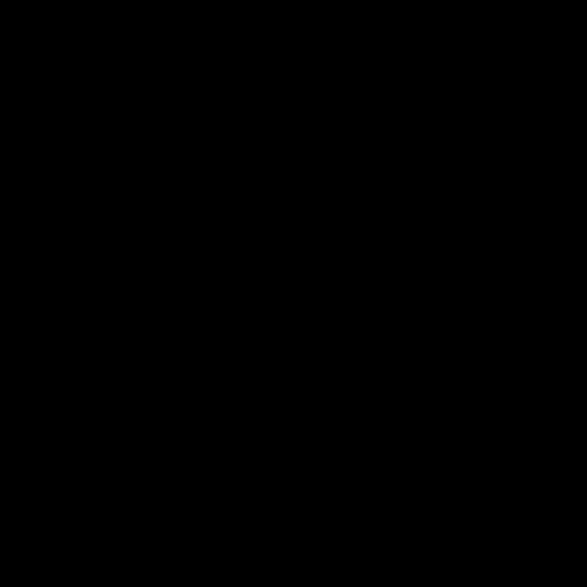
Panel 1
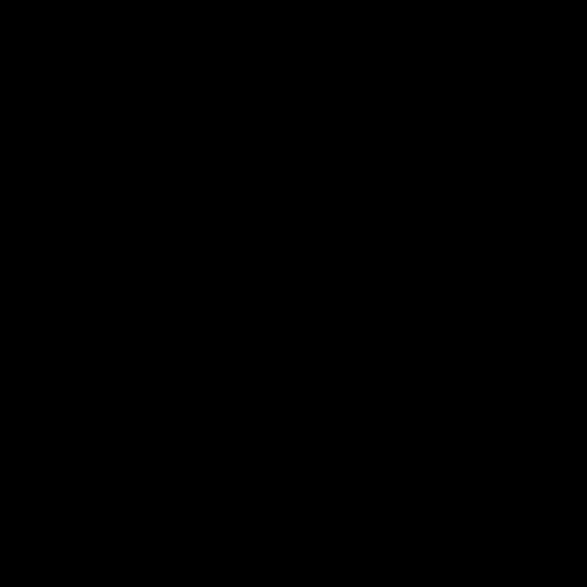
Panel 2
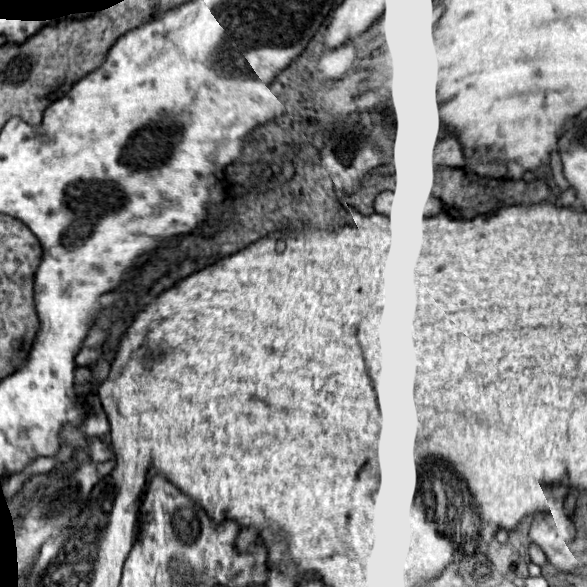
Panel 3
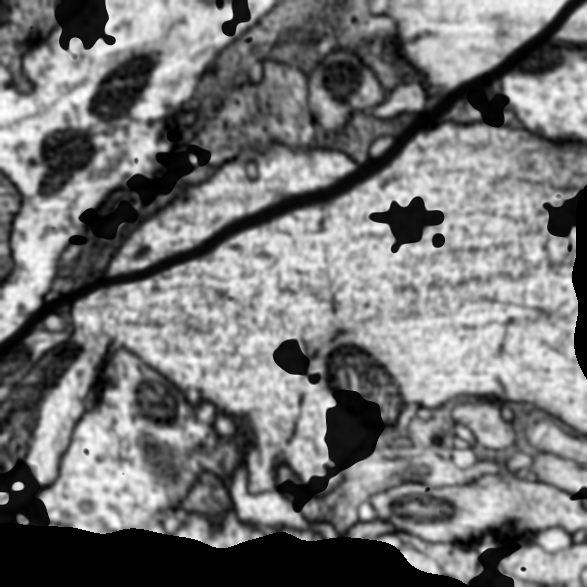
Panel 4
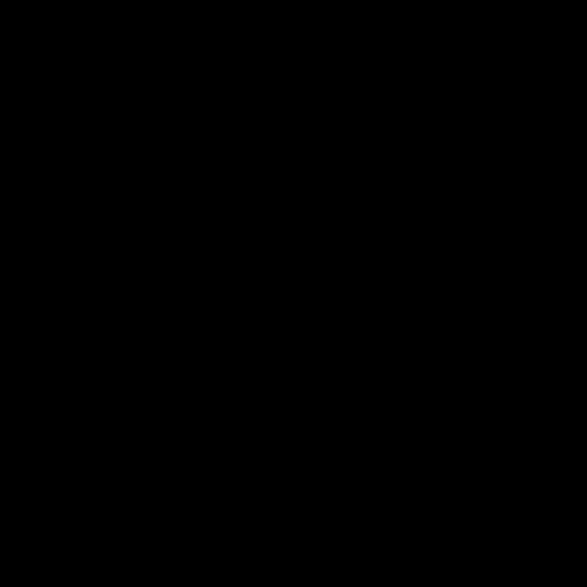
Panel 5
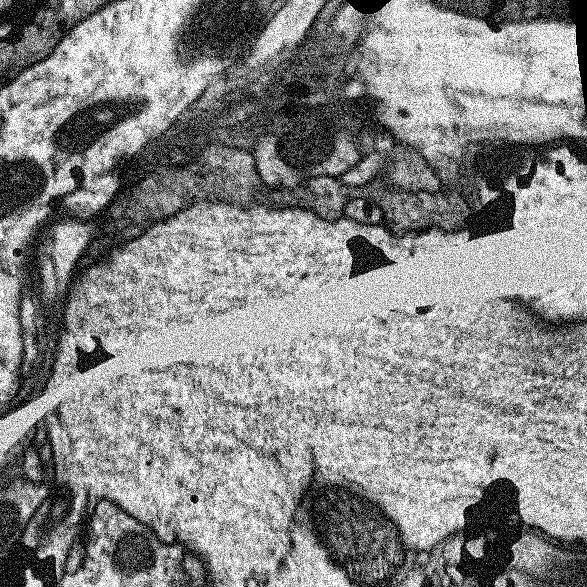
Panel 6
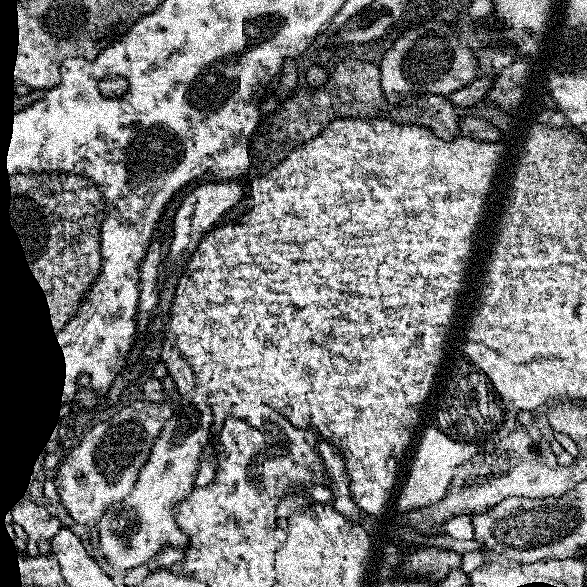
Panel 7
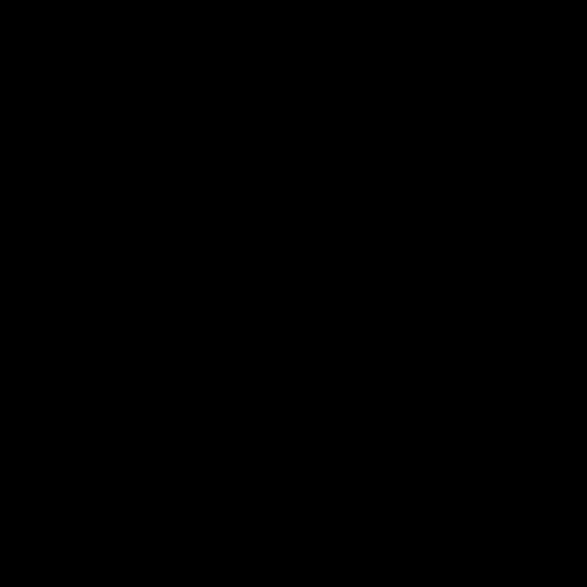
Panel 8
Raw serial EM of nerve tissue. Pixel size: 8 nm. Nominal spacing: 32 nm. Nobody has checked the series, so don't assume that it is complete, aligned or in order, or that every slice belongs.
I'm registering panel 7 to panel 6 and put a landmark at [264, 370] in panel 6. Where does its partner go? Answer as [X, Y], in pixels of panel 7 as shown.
[412, 262]

